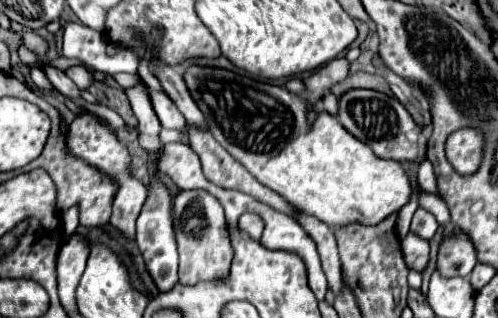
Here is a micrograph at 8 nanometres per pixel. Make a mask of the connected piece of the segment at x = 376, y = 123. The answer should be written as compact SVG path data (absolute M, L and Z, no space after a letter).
M366 88L348 90L338 98L336 118L352 136L368 144L378 158L390 158L402 164L406 160L422 162L426 158L426 138L420 126L414 122L410 112L392 96L386 96L376 90L366 90Z

